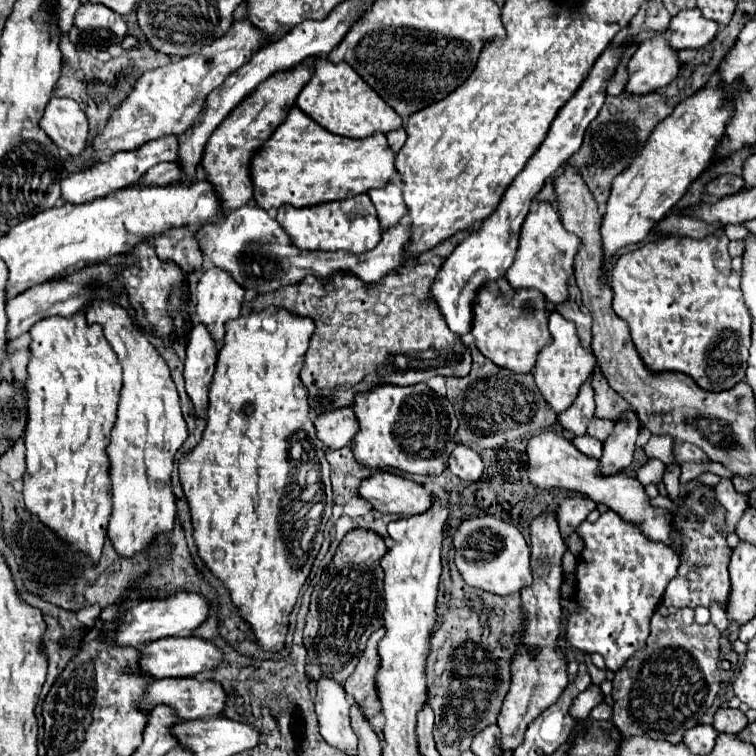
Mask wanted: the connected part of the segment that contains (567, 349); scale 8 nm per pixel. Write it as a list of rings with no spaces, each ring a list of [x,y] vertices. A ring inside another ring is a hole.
[[[550,312],[548,316],[548,324],[550,324],[550,334],[552,334],[552,344],[544,346],[538,352],[536,358],[536,368],[534,368],[534,378],[536,378],[536,386],[542,392],[542,396],[546,398],[546,402],[550,404],[550,408],[560,414],[562,410],[570,408],[570,402],[574,402],[580,386],[592,378],[594,366],[596,366],[596,356],[592,354],[592,350],[584,348],[580,344],[580,338],[576,334],[576,326],[574,322],[566,320],[564,316],[560,316],[558,312]]]

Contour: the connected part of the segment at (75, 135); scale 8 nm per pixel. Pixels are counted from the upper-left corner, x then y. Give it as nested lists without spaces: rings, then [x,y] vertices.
[[[52,96],[40,118],[40,128],[70,156],[78,156],[88,146],[88,120],[72,98]]]

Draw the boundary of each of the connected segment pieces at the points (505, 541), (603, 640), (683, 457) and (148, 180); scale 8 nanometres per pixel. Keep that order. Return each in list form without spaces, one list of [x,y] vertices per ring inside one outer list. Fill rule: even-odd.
[[[474,516],[464,522],[454,532],[452,538],[454,546],[454,564],[462,576],[462,580],[472,586],[480,588],[490,594],[508,596],[520,592],[524,586],[530,586],[530,548],[522,536],[522,532],[500,518],[494,516]]]
[[[604,512],[598,522],[582,522],[576,534],[584,542],[576,564],[576,612],[568,612],[566,642],[586,654],[598,652],[612,672],[642,646],[650,634],[650,618],[662,594],[676,576],[680,558],[668,546],[650,542],[640,530],[614,512]]]
[[[676,444],[674,448],[674,454],[676,454],[676,460],[678,464],[684,464],[684,462],[710,462],[710,458],[698,450],[698,446],[694,444]]]
[[[166,162],[166,164],[158,164],[156,168],[150,168],[142,176],[140,184],[144,184],[144,186],[170,186],[172,182],[180,180],[180,174],[182,174],[182,170],[180,170],[178,162],[170,162],[170,164]]]

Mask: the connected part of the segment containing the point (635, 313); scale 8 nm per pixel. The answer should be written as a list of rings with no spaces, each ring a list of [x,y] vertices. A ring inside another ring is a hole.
[[[722,230],[704,240],[668,236],[618,258],[610,282],[614,292],[614,312],[628,322],[634,346],[652,374],[682,372],[702,390],[730,390],[746,376],[746,358],[750,348],[750,312],[742,302],[740,278],[742,274],[730,266],[728,238]]]

